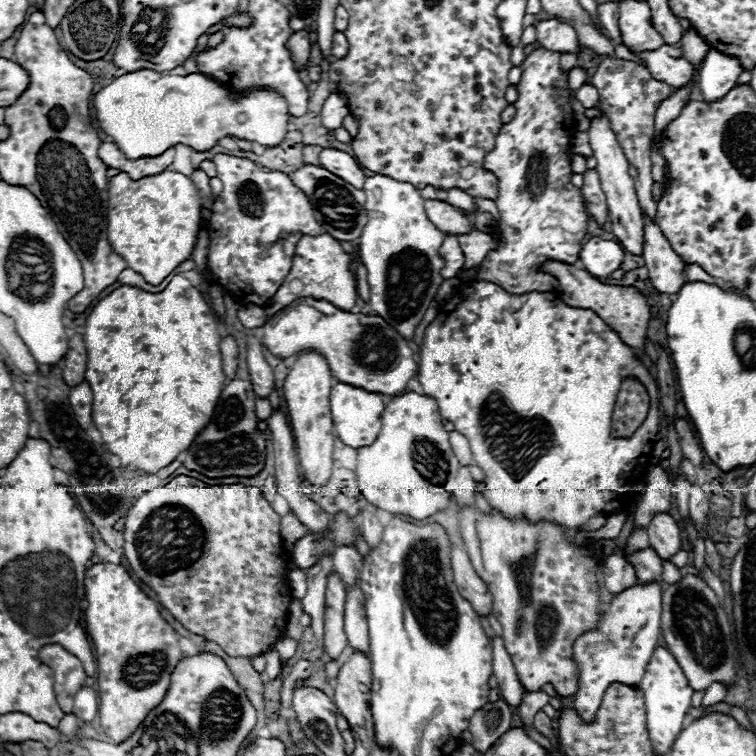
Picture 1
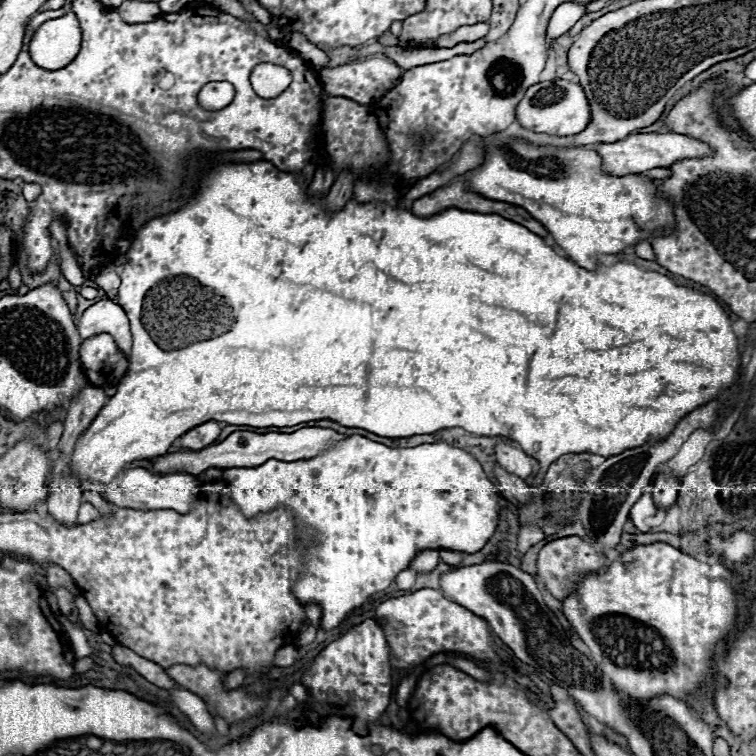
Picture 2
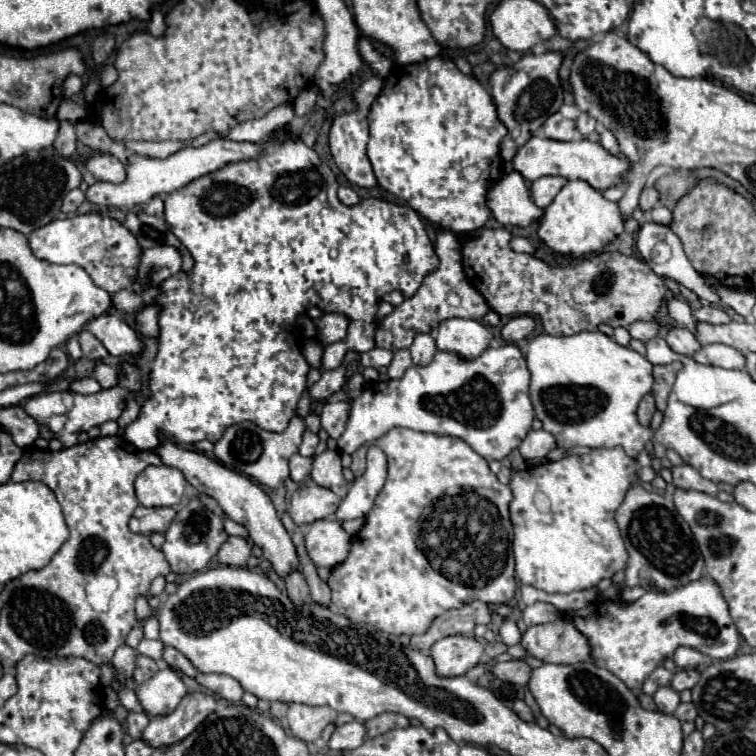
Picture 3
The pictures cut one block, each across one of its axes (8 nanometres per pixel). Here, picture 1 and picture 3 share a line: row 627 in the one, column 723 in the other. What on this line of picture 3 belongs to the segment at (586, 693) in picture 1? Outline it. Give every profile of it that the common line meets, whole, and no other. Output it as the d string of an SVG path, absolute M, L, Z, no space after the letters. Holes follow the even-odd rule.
M700 578L670 592L650 590L628 606L610 600L594 602L584 610L570 612L570 618L588 636L594 664L616 674L632 690L638 690L664 658L672 658L678 646L696 648L714 660L734 658L740 648L740 634L730 618L728 604L710 578Z

